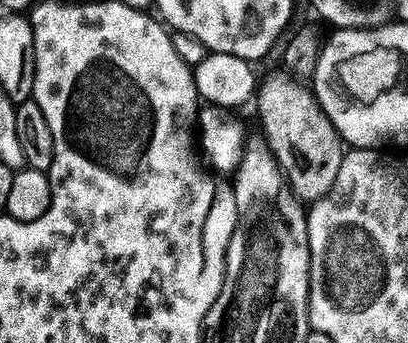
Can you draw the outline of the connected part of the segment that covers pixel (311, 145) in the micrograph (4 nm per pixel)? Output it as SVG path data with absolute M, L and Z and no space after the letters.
M280 75L280 77L270 77L267 79L265 85L264 82L258 89L258 101L260 97L260 125L264 128L264 137L266 140L266 147L272 153L272 158L276 161L276 164L280 168L281 174L286 178L287 188L294 194L297 199L304 203L315 203L328 194L332 190L332 184L334 179L338 179L338 167L342 167L342 159L346 152L345 142L340 140L340 132L334 127L334 123L330 123L328 116L322 111L322 107L316 102L315 92L307 84L299 83L286 75Z

